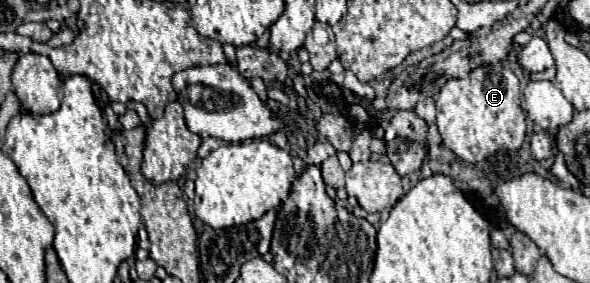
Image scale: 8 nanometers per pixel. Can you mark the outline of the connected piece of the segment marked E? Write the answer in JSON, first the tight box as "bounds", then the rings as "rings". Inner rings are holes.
{"bounds":[433,63,525,163],"rings":[[[501,63],[477,67],[465,79],[449,79],[433,99],[437,103],[437,127],[443,137],[443,145],[467,163],[483,161],[487,155],[497,151],[517,151],[525,139],[525,113],[521,109],[519,79]]]}

